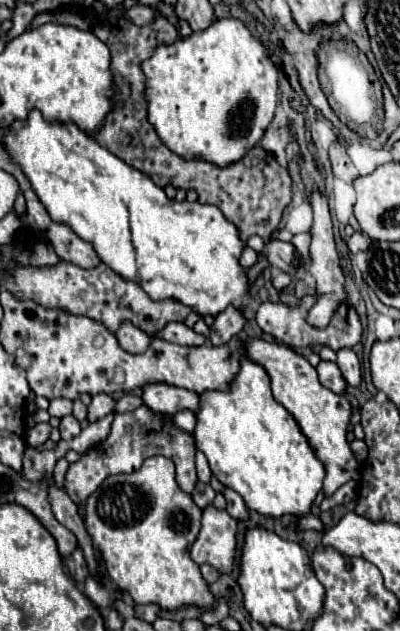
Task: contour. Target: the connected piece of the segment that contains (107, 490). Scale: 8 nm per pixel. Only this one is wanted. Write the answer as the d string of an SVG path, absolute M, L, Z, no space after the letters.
M166 456L148 458L138 472L108 476L100 488L86 500L86 530L98 546L108 578L126 592L136 604L158 604L162 610L180 610L186 606L212 610L214 594L200 574L198 564L190 558L190 546L200 532L202 510L192 502L176 482L176 466Z

